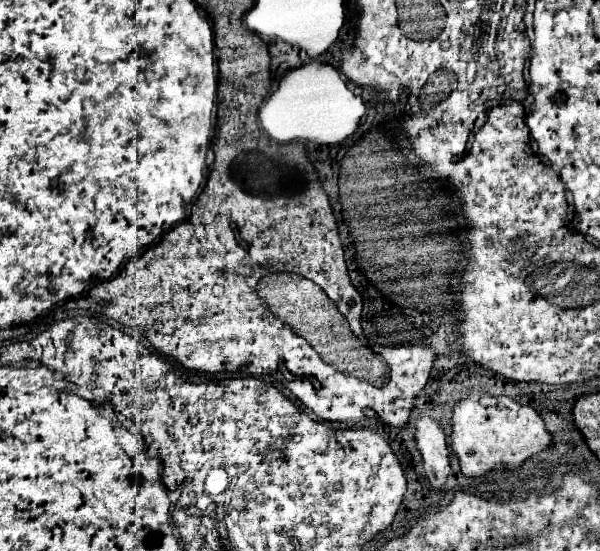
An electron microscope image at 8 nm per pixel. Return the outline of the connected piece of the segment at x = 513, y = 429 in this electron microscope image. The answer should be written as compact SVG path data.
M470 392L468 398L460 400L452 408L452 450L460 460L460 468L464 476L482 476L492 468L518 468L526 458L532 454L538 454L546 446L552 444L552 438L548 430L544 428L544 420L532 406L522 406L514 402L508 396L496 396L496 404L492 406L482 406L480 402L480 392Z

